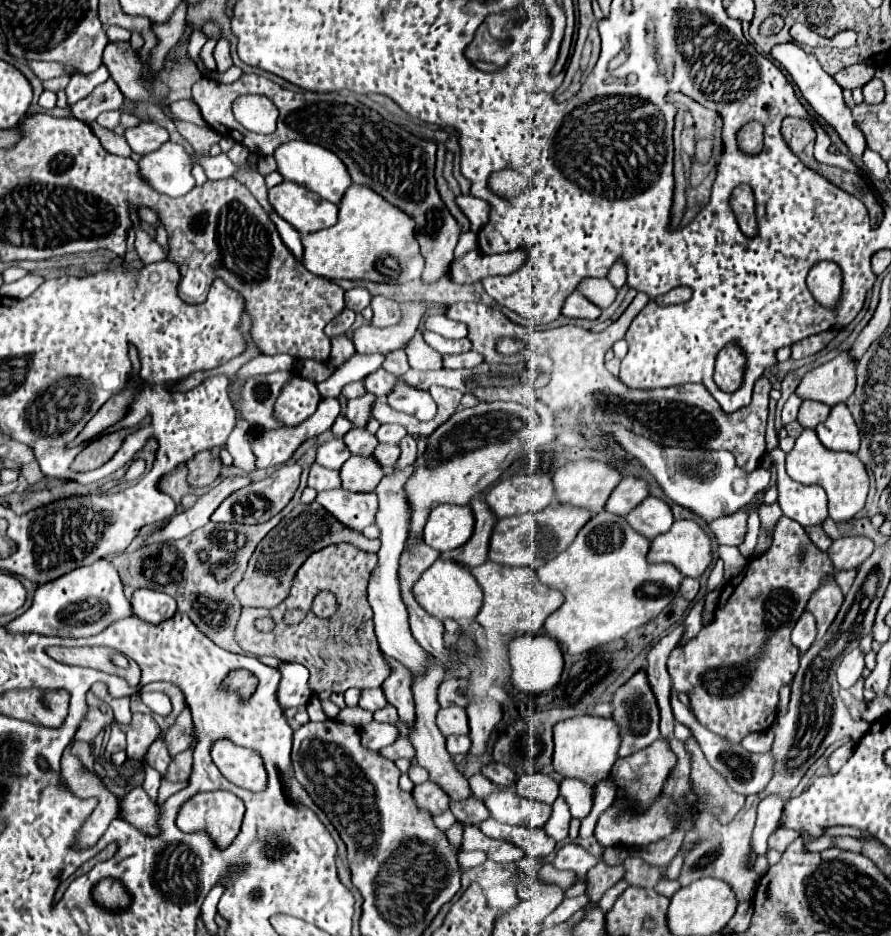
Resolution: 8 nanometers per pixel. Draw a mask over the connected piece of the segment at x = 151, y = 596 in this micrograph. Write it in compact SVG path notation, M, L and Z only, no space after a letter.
M137 589L131 597L131 607L137 617L147 623L161 623L177 611L175 599L167 593L159 593L153 589Z

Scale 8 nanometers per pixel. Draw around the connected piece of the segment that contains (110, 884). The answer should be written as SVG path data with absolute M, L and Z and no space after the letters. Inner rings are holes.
M105 877L99 883L95 883L91 897L99 907L109 911L123 911L131 905L131 897L127 889L123 887L123 883L111 877Z

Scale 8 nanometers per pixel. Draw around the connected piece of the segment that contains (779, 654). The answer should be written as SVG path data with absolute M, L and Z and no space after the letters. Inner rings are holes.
M782 516L773 532L771 553L755 557L747 563L743 579L733 587L733 593L721 593L711 625L703 627L687 645L673 649L667 659L667 671L671 675L673 689L689 695L689 709L701 725L717 735L727 737L731 743L741 743L745 735L767 731L773 725L777 717L779 689L789 685L799 669L799 651L791 643L791 631L803 615L809 597L819 589L821 581L833 573L835 569L829 555L817 551L817 547L809 543L809 537L799 523ZM801 549L807 551L807 555L797 555Z

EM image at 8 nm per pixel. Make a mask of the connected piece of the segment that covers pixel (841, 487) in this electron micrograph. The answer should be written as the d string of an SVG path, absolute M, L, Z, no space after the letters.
M805 429L799 435L793 451L787 453L785 467L793 481L799 481L803 485L817 483L825 489L829 497L829 517L833 521L837 523L849 521L865 507L865 499L869 493L869 475L867 475L865 465L859 461L855 453L837 453L823 447L813 429Z

